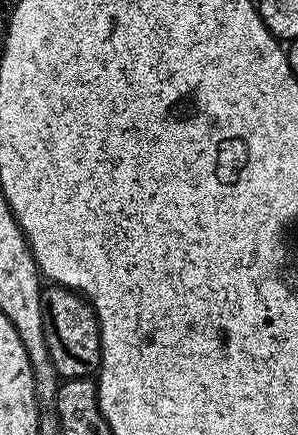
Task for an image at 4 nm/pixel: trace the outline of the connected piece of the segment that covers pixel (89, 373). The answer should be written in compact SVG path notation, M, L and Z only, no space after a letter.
M45 285L41 288L41 312L46 332L52 335L49 356L58 376L62 380L96 376L97 368L101 366L101 330L97 324L97 313L89 300L70 287Z

